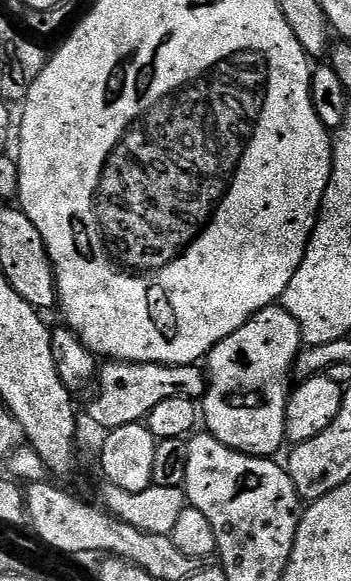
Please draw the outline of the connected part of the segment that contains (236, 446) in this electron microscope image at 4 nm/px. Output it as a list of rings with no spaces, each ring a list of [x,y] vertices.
[[[283,307],[261,309],[246,325],[224,337],[208,355],[207,388],[205,396],[199,401],[199,413],[207,432],[219,443],[249,457],[272,458],[273,452],[286,444],[285,402],[291,384],[285,376],[291,373],[302,348],[299,327]]]

